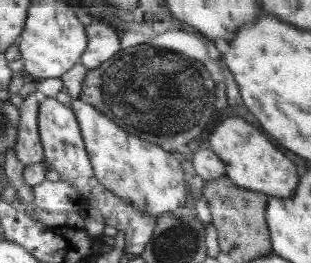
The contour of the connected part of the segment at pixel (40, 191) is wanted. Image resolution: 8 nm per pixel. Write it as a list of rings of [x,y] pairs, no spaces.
[[[45,180],[33,187],[33,193],[35,205],[47,212],[68,213],[78,205],[69,182]]]

